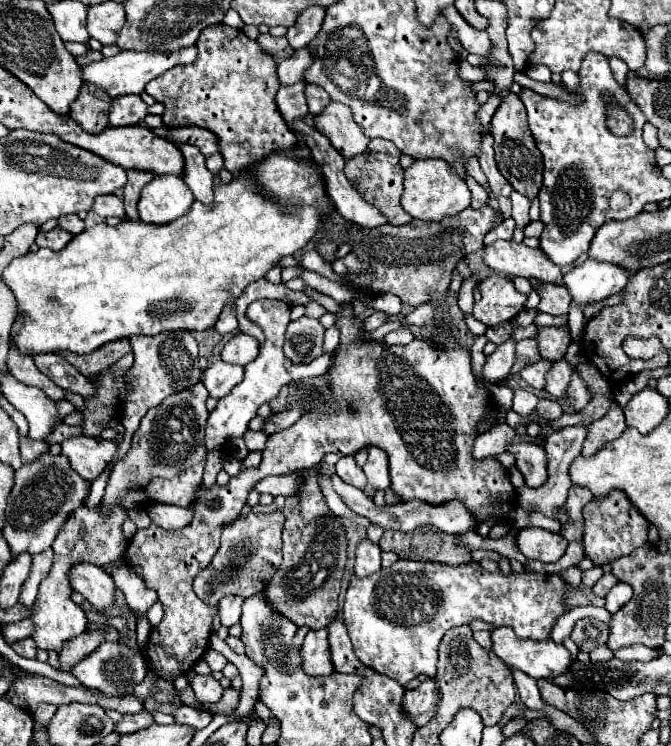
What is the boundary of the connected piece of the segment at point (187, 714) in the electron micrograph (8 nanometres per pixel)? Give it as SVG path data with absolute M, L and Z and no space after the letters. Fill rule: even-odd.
M180 706L176 710L174 718L176 718L178 724L192 726L197 730L201 730L208 726L213 716L205 711L203 711L202 716L202 710L190 706Z

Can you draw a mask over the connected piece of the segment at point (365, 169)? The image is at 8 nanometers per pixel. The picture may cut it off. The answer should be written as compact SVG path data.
M372 138L370 142L370 152L360 158L346 160L344 174L354 186L354 190L372 206L376 206L386 218L388 224L408 224L412 218L410 214L400 206L400 194L402 194L402 180L404 180L404 170L400 166L400 150L384 138Z

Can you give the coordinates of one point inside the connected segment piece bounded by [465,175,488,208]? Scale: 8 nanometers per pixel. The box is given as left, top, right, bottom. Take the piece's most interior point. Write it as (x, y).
(479, 197)

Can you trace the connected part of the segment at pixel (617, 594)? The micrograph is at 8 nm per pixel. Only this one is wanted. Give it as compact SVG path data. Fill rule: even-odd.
M618 582L606 596L606 610L614 614L620 606L624 606L632 598L632 588L624 582Z

